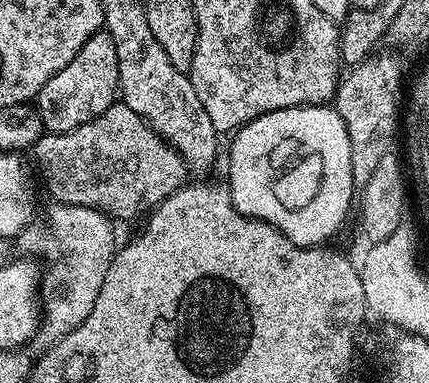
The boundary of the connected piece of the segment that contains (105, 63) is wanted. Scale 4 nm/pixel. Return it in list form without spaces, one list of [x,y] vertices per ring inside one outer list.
[[[100,31],[91,36],[89,43],[85,43],[85,47],[81,47],[81,51],[77,51],[77,55],[73,55],[72,61],[67,66],[61,67],[61,71],[57,71],[57,75],[53,75],[53,79],[49,79],[49,83],[45,83],[45,87],[41,87],[37,98],[37,112],[46,132],[73,131],[77,127],[81,127],[81,123],[89,123],[93,119],[97,119],[97,115],[101,115],[108,107],[116,104],[118,92],[117,47],[113,47],[113,35]]]

